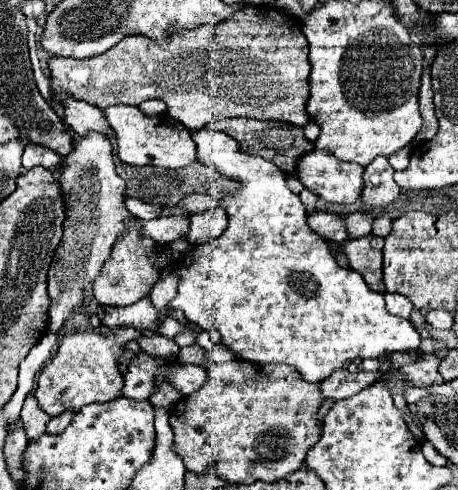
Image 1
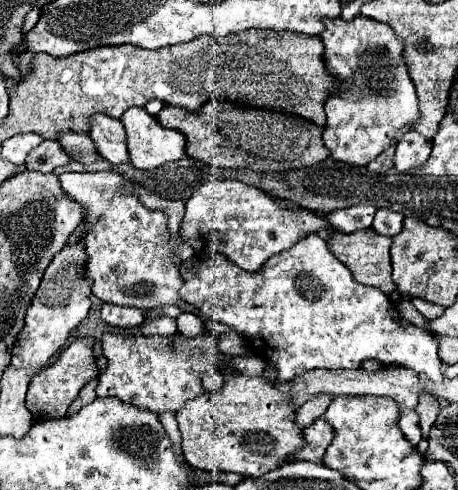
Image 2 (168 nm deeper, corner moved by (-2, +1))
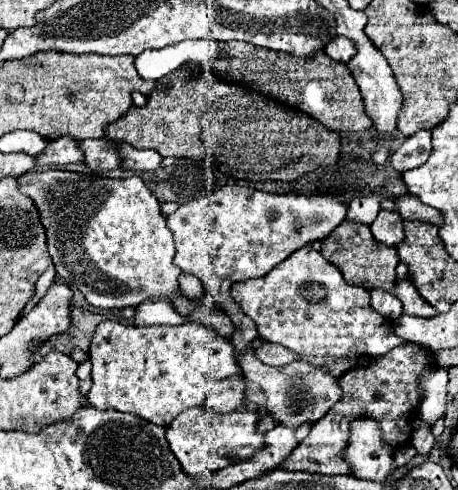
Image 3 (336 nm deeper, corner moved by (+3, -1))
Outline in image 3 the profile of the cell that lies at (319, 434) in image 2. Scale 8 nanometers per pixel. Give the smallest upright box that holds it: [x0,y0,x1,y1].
[283,342,435,474]

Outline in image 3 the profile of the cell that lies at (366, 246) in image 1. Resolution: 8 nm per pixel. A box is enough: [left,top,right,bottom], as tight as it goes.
[321,220,399,290]

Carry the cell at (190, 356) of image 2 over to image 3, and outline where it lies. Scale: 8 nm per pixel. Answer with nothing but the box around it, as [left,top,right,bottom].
[87,320,239,426]

